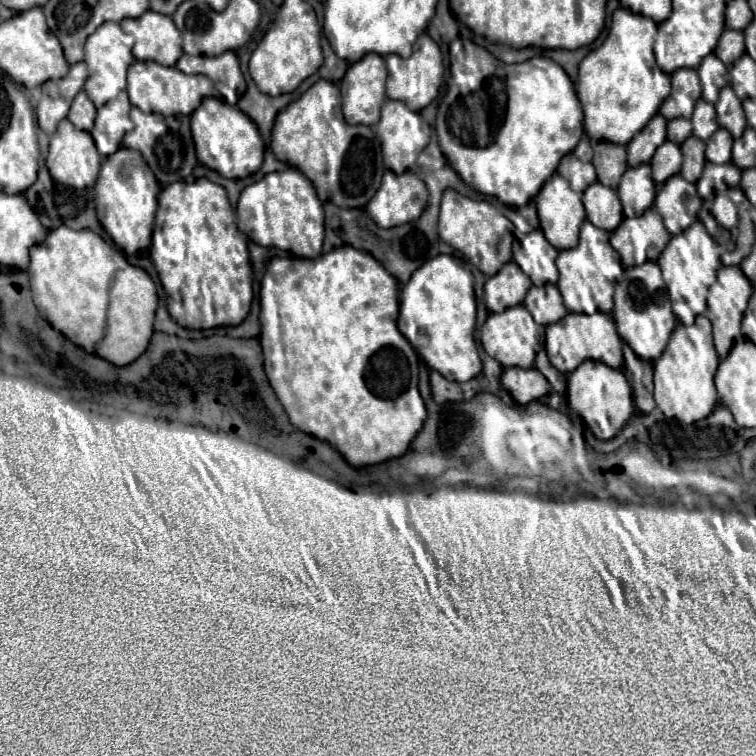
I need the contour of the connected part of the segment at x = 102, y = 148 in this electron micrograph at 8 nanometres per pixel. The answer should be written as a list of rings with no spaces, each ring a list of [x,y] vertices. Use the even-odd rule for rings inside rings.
[[[121,92],[117,98],[109,100],[97,110],[97,120],[91,130],[91,136],[101,156],[117,152],[123,136],[129,130],[133,130],[133,122],[129,120],[129,108],[131,108],[129,96],[127,92]]]

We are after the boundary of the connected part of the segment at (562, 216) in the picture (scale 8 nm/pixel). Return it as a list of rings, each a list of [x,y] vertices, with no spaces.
[[[553,174],[537,194],[537,210],[541,230],[545,238],[557,248],[575,248],[579,240],[579,228],[585,220],[585,208],[581,196],[569,188],[569,182]]]

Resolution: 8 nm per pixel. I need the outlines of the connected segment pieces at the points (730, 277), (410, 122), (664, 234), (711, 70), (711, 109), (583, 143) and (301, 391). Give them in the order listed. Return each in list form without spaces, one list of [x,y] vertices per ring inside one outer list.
[[[723,266],[717,272],[717,282],[709,288],[707,296],[707,308],[709,308],[709,318],[713,324],[713,336],[715,336],[715,348],[719,352],[719,358],[725,358],[731,346],[735,344],[735,338],[739,336],[741,330],[741,318],[747,308],[747,300],[751,296],[751,284],[745,280],[745,274],[739,270],[739,266]]]
[[[387,100],[383,104],[381,120],[375,126],[375,132],[377,132],[379,140],[381,140],[381,150],[383,150],[385,166],[389,170],[393,170],[395,174],[407,172],[417,162],[417,156],[423,152],[423,148],[429,144],[429,132],[425,130],[423,118],[417,112],[409,110],[399,100]]]
[[[655,208],[645,210],[641,216],[625,218],[617,230],[611,232],[611,246],[619,252],[625,268],[643,260],[657,260],[671,234],[663,226]]]
[[[709,54],[701,62],[697,72],[699,72],[699,78],[701,78],[703,98],[709,100],[709,102],[715,102],[719,98],[719,90],[729,84],[729,72],[727,72],[725,64],[715,54]]]
[[[697,100],[691,124],[693,124],[693,136],[697,136],[701,140],[709,140],[713,136],[713,132],[719,128],[715,106],[705,100]]]
[[[583,136],[583,138],[579,140],[579,144],[577,144],[577,148],[573,150],[573,154],[575,154],[579,160],[583,160],[583,162],[591,162],[593,150],[591,150],[591,144],[589,144],[587,136]]]
[[[341,246],[321,254],[321,258],[273,258],[260,288],[260,325],[263,316],[267,320],[277,318],[281,332],[281,354],[267,348],[263,352],[264,370],[291,424],[305,434],[329,442],[355,468],[403,456],[421,430],[427,412],[417,390],[419,356],[397,326],[397,280],[369,252]]]

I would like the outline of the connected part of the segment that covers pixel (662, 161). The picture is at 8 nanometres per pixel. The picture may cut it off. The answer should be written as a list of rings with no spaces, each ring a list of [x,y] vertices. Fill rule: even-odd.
[[[665,142],[657,148],[657,152],[651,158],[651,168],[653,168],[653,180],[657,184],[663,184],[669,176],[679,174],[681,170],[681,150],[673,142]]]

